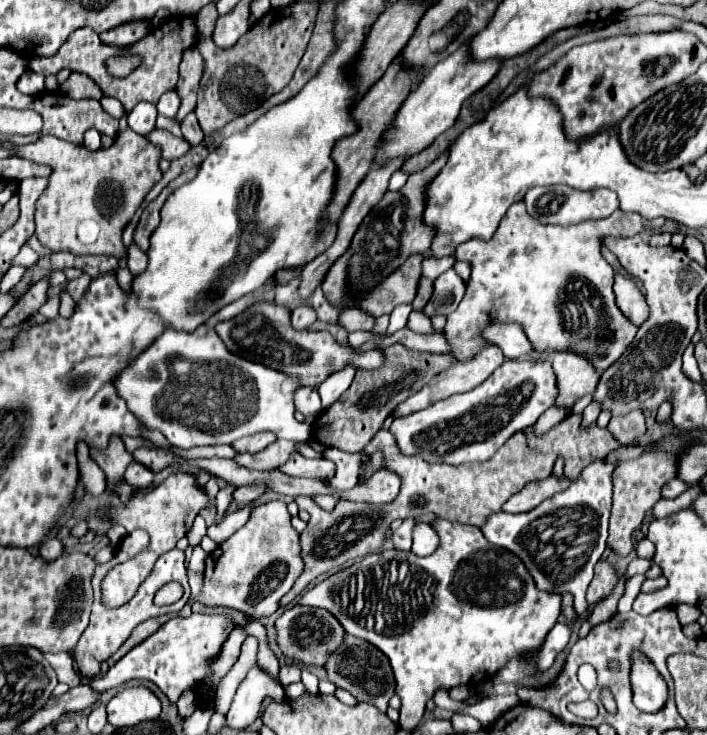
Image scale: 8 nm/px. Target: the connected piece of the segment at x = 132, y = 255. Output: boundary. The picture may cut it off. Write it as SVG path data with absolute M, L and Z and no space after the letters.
M131 245L131 247L129 247L127 267L129 267L129 271L131 271L133 277L141 275L141 273L147 269L147 255L145 255L137 245Z

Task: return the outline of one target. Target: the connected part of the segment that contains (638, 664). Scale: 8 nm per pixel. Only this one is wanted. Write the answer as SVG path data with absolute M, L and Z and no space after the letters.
M633 653L631 689L635 707L645 713L655 713L667 701L667 683L643 653Z

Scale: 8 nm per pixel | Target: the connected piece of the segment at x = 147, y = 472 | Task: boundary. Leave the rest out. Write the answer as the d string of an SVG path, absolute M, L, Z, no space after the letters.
M131 463L129 469L125 471L125 481L133 487L133 489L147 489L155 479L155 473L151 469L147 469L141 463Z

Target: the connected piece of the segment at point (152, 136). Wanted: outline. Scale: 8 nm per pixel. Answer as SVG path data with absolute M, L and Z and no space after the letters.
M153 129L145 137L149 141L153 141L153 145L157 145L161 149L161 157L169 159L169 161L185 155L191 149L191 145L183 137L175 137L169 131L165 131L165 129Z

